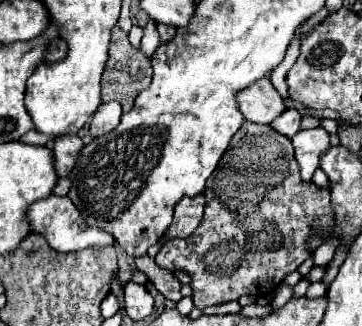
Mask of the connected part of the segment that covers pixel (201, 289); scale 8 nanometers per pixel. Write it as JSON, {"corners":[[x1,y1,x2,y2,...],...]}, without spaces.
{"corners":[[244,122,242,128,234,134,230,148,222,156,218,168,206,180,206,206,204,218,196,232,188,238,172,238,164,242,156,254,156,264,166,270,184,270,190,274,192,300,194,306,204,310,212,304,222,304,238,300,244,294,266,296,276,290,280,280,294,272,310,252,312,236,328,236,334,228,334,210,330,202,330,190,318,188,316,184,306,184,300,180,300,168,294,160,294,150,290,138,274,132,270,126]]}

